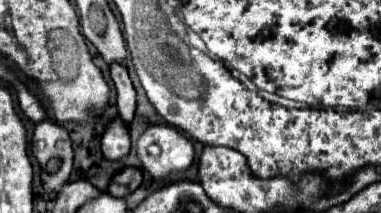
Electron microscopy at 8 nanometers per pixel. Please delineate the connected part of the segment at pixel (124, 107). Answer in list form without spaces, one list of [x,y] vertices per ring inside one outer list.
[[[110,65],[110,73],[112,73],[112,81],[116,85],[118,91],[118,117],[130,125],[136,113],[136,91],[132,87],[132,81],[128,77],[126,67],[122,65]]]

